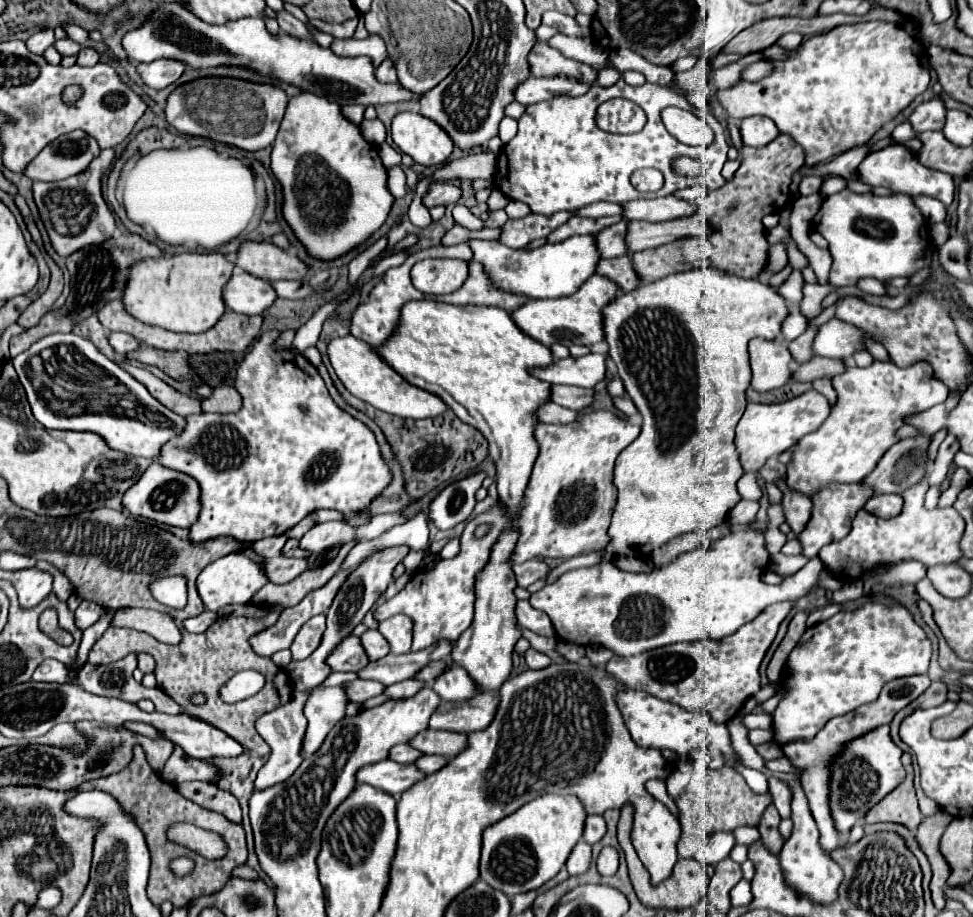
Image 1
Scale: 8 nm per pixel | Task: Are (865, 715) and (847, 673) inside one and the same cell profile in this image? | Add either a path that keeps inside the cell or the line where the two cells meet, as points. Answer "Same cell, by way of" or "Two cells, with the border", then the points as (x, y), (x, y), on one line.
Two cells, with the border (826, 724), (827, 721), (846, 715), (857, 709), (857, 707), (861, 707), (861, 705), (876, 701), (881, 694), (882, 688), (890, 680), (893, 680)

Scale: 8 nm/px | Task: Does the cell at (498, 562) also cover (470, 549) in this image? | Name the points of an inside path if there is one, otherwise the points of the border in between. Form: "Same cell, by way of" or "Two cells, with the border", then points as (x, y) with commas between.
Two cells, with the border (461, 633), (464, 633), (471, 626), (474, 619), (476, 574), (485, 568), (495, 541), (502, 535), (505, 529), (514, 525)

